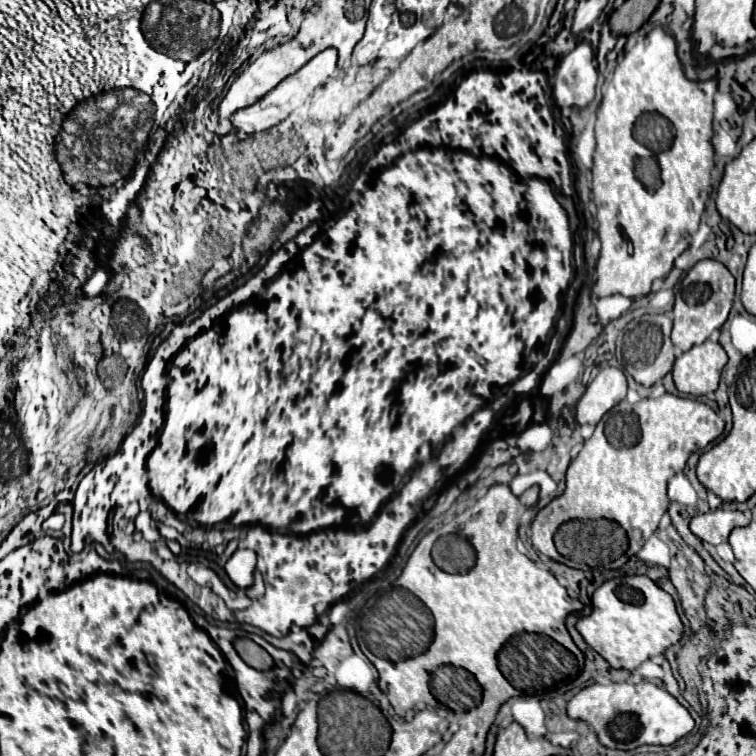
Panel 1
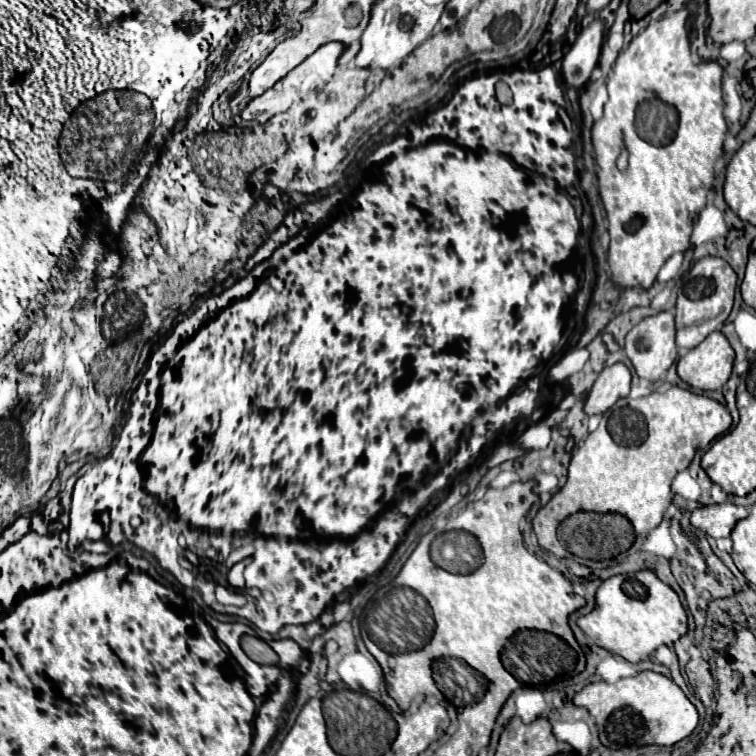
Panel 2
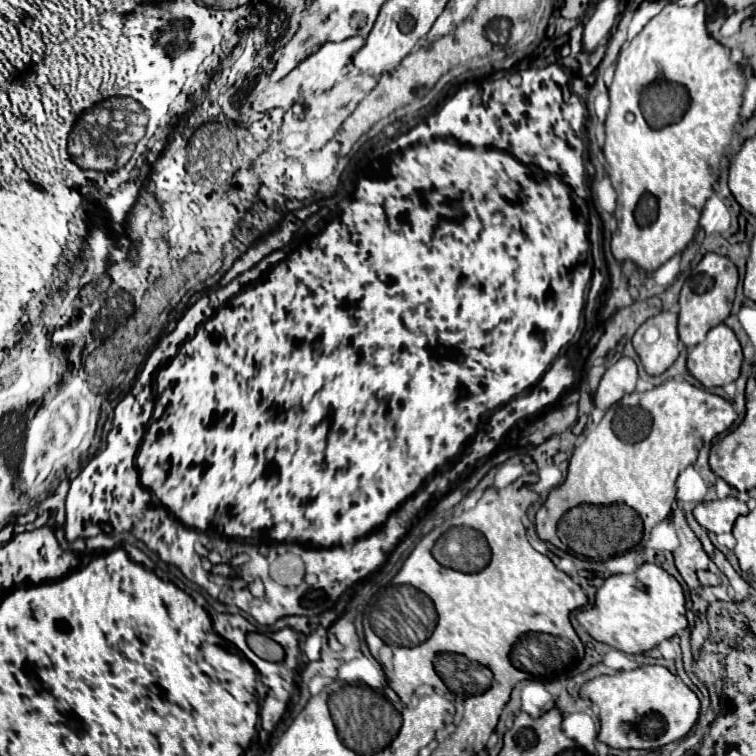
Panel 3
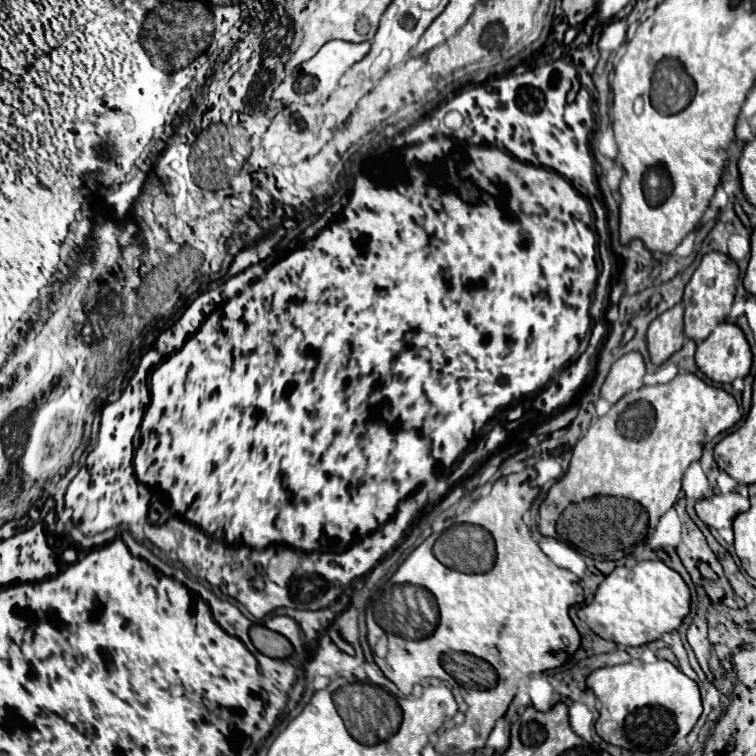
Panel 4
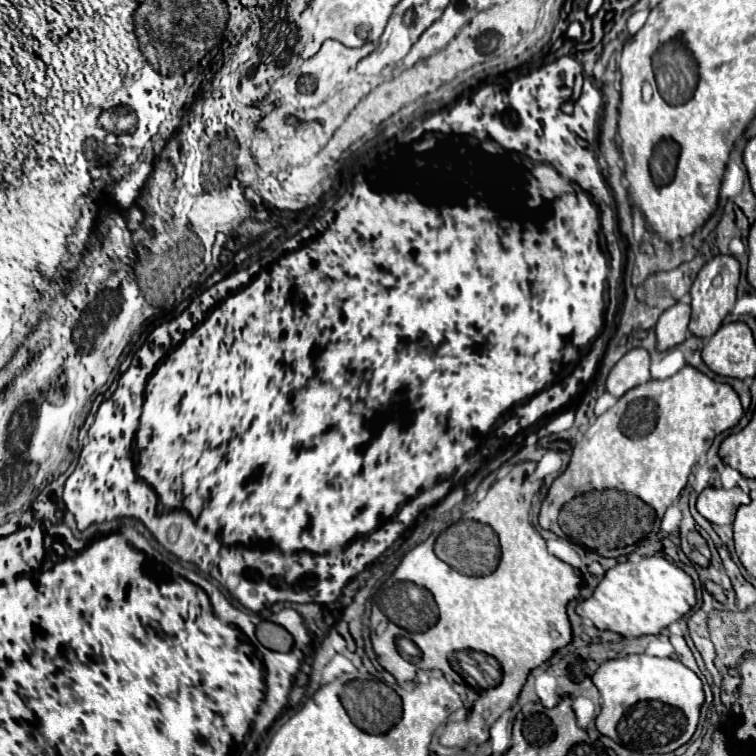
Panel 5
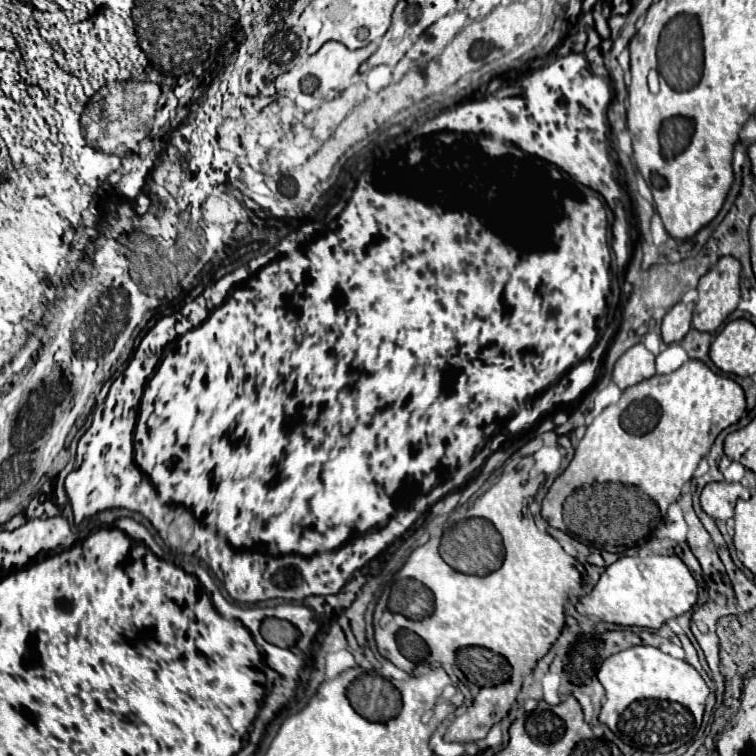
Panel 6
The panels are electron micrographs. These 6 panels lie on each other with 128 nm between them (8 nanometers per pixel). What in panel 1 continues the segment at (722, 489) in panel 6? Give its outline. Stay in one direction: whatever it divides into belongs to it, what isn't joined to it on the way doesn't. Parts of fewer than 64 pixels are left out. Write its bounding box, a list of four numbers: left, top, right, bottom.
[690,508,748,546]

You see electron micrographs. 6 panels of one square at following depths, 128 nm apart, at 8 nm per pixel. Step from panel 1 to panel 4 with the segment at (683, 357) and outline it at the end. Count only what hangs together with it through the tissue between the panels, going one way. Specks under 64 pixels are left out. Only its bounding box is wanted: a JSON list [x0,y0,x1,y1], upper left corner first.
[696,322,752,384]

